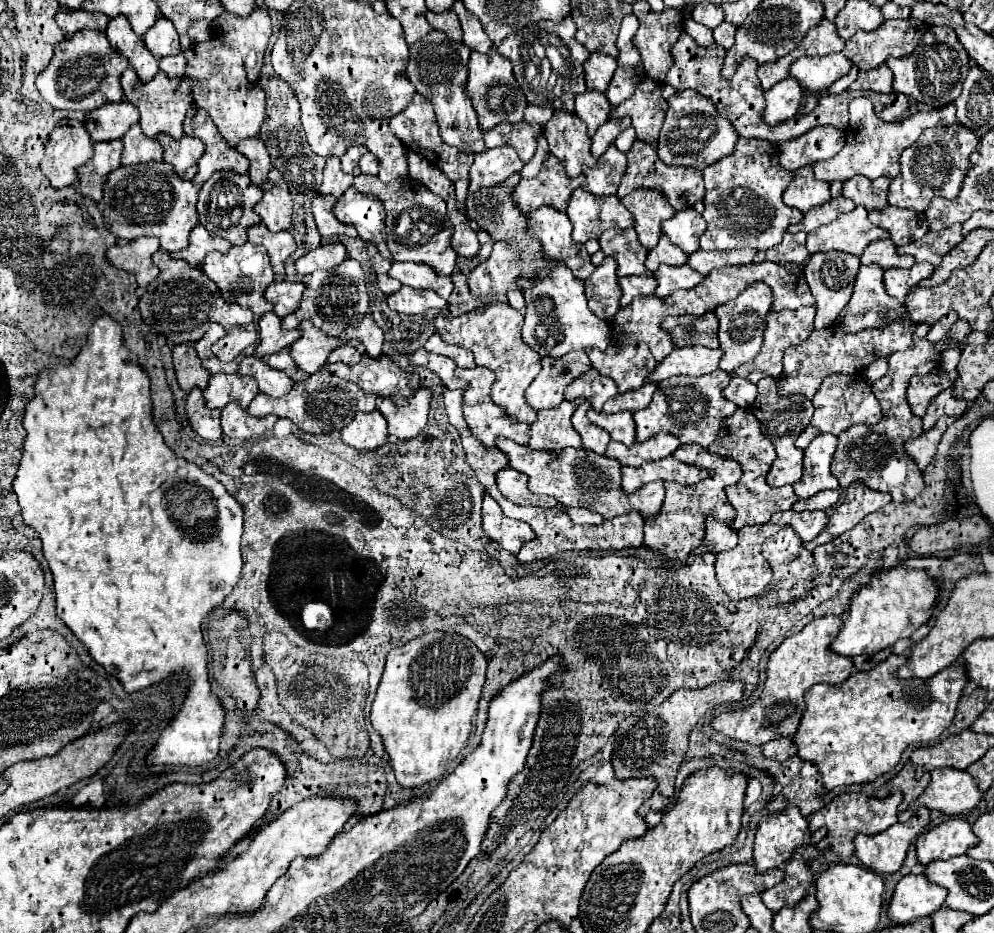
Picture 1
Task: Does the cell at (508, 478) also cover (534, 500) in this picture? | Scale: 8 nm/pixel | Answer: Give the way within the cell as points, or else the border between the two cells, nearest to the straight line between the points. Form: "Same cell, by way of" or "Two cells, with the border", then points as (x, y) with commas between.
Same cell, by way of (521, 490)

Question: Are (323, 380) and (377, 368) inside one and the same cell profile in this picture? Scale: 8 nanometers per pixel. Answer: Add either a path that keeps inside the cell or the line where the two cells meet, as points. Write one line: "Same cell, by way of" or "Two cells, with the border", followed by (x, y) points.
Two cells, with the border (362, 354), (362, 359), (356, 365), (347, 365), (340, 362), (332, 363), (332, 365), (329, 365), (330, 373), (355, 383), (364, 393), (379, 396)

